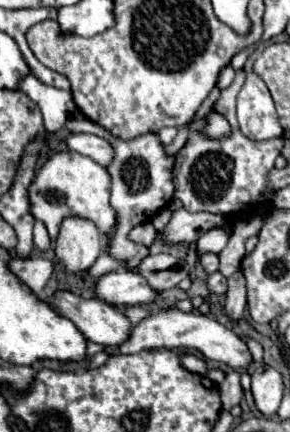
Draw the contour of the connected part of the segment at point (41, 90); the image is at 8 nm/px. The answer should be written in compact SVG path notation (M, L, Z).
M33 74L21 80L19 90L25 92L39 106L39 110L43 112L43 122L47 132L57 132L59 128L63 128L67 116L77 110L71 92L47 86Z

